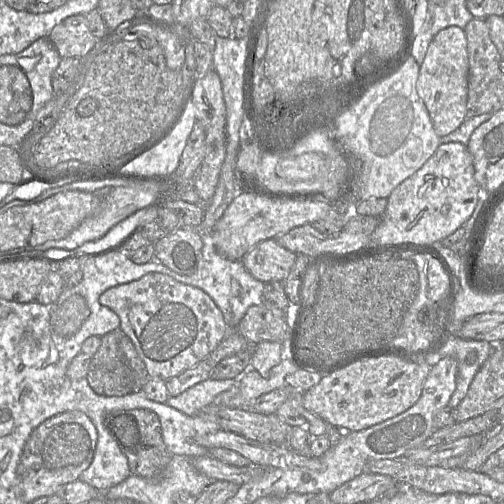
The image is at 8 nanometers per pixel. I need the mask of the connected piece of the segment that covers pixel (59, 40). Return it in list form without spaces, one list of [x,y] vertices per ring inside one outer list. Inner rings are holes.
[[[72,15],[57,24],[48,36],[61,58],[83,58],[97,45],[86,15]]]

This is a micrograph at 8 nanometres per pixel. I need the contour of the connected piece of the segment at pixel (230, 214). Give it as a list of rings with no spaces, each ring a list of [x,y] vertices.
[[[239,190],[222,217],[212,227],[212,243],[223,257],[233,261],[242,260],[261,241],[276,239],[277,236],[304,224],[313,224],[334,208],[335,206],[322,200],[271,199]]]

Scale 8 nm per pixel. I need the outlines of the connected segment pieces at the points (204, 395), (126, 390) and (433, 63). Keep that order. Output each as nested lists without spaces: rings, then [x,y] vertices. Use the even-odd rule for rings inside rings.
[[[209,378],[177,396],[170,396],[166,404],[187,416],[195,416],[211,406],[219,394],[229,390],[237,381],[238,379],[214,380]]]
[[[117,329],[102,336],[100,347],[91,357],[86,379],[99,395],[124,396],[142,391],[143,386],[136,381],[135,373],[119,347],[123,335]]]
[[[457,26],[440,30],[428,46],[416,82],[417,94],[424,102],[439,137],[456,130],[467,118],[468,72],[467,39],[464,30]]]

